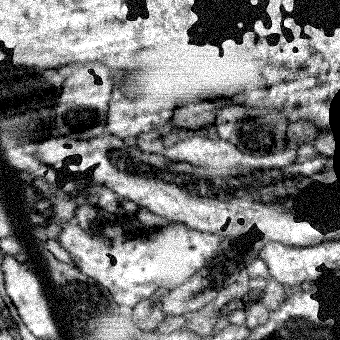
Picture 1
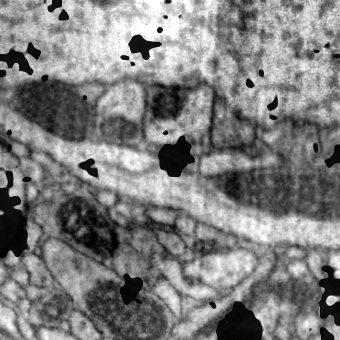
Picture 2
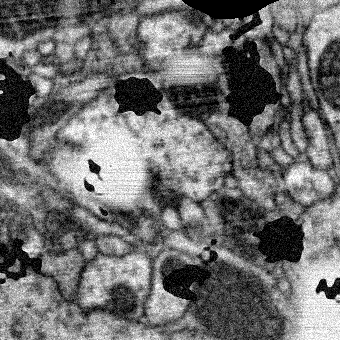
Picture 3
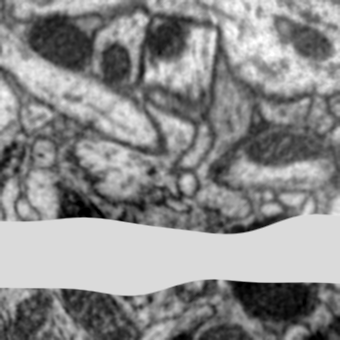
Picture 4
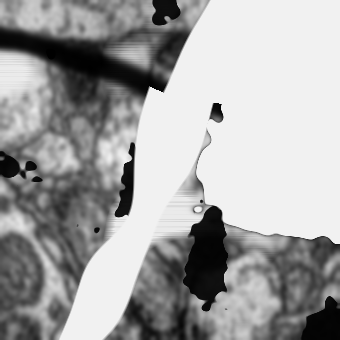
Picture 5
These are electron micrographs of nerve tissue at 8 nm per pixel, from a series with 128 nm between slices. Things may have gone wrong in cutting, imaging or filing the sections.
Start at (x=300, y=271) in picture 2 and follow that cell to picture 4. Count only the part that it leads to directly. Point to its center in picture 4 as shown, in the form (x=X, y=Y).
(x=272, y=210)

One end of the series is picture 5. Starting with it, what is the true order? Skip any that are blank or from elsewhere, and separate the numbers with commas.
5, 3, 1, 2, 4

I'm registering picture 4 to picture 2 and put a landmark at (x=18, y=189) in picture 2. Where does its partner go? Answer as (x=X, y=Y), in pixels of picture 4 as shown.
(x=14, y=129)

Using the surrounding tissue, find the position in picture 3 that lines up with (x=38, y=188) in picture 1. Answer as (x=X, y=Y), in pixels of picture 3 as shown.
(x=221, y=221)

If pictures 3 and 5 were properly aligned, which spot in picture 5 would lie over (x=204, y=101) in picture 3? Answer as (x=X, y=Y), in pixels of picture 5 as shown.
(x=183, y=242)

